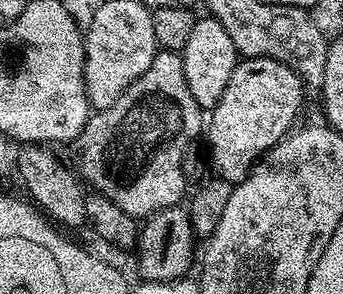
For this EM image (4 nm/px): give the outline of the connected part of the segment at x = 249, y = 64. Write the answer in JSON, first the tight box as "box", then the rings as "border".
{"box":[204,57,304,185],"border":[[[268,57],[243,58],[239,61],[232,77],[228,77],[224,97],[220,97],[218,104],[209,112],[208,126],[204,131],[205,150],[208,152],[208,163],[213,174],[231,185],[244,182],[254,164],[284,136],[290,134],[295,126],[294,118],[302,111],[302,91],[304,92],[304,84],[300,76],[280,61]]]}

